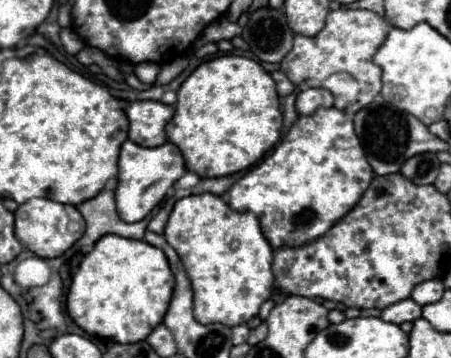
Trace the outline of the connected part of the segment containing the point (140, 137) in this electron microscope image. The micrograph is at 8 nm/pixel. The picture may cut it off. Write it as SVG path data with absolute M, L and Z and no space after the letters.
M134 101L126 115L130 121L128 137L134 143L142 147L160 147L160 143L168 141L164 127L172 119L174 107L160 101Z

